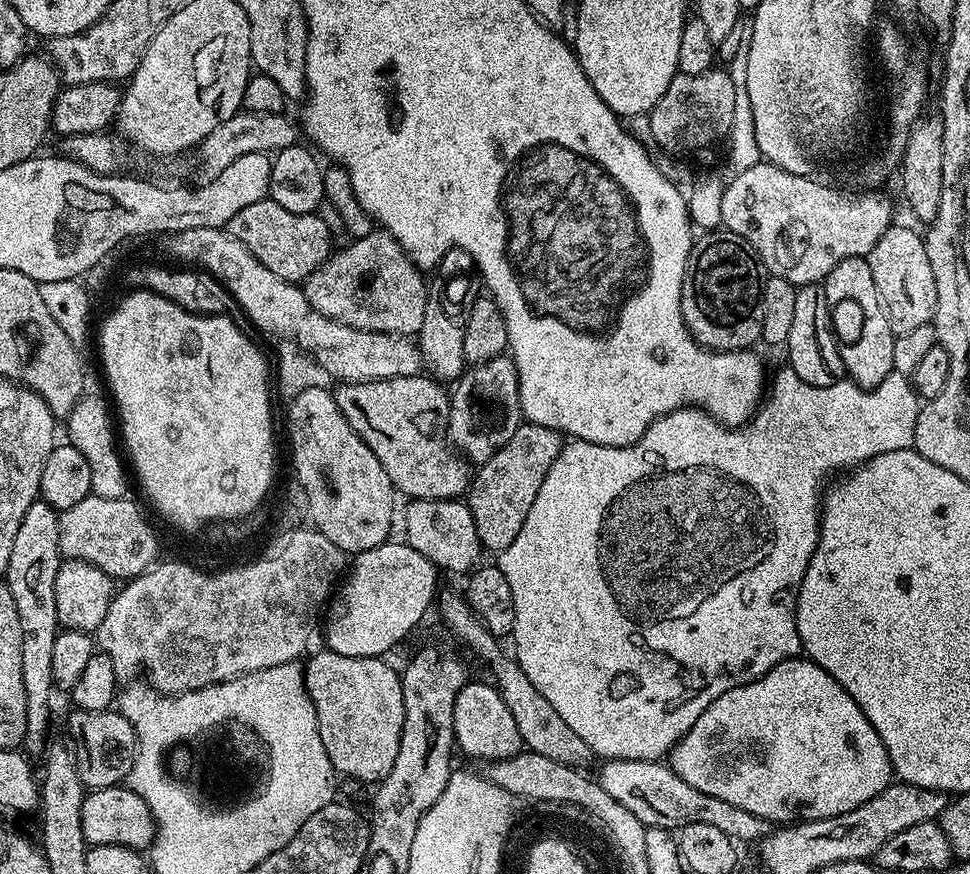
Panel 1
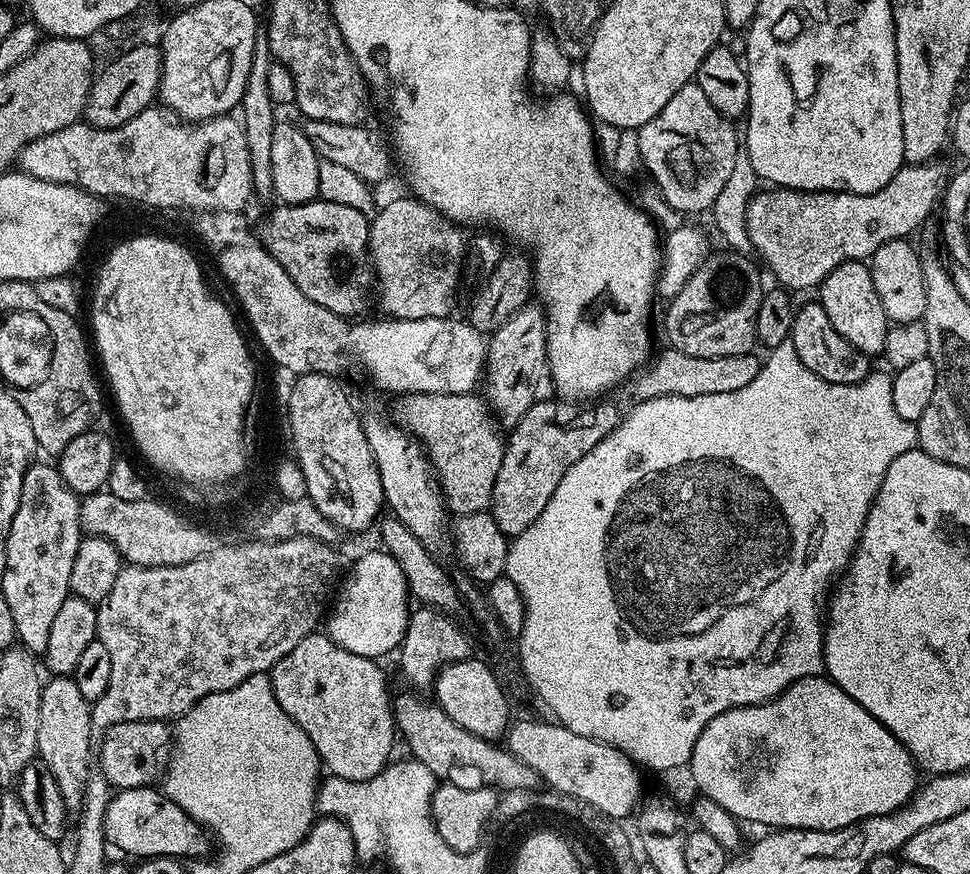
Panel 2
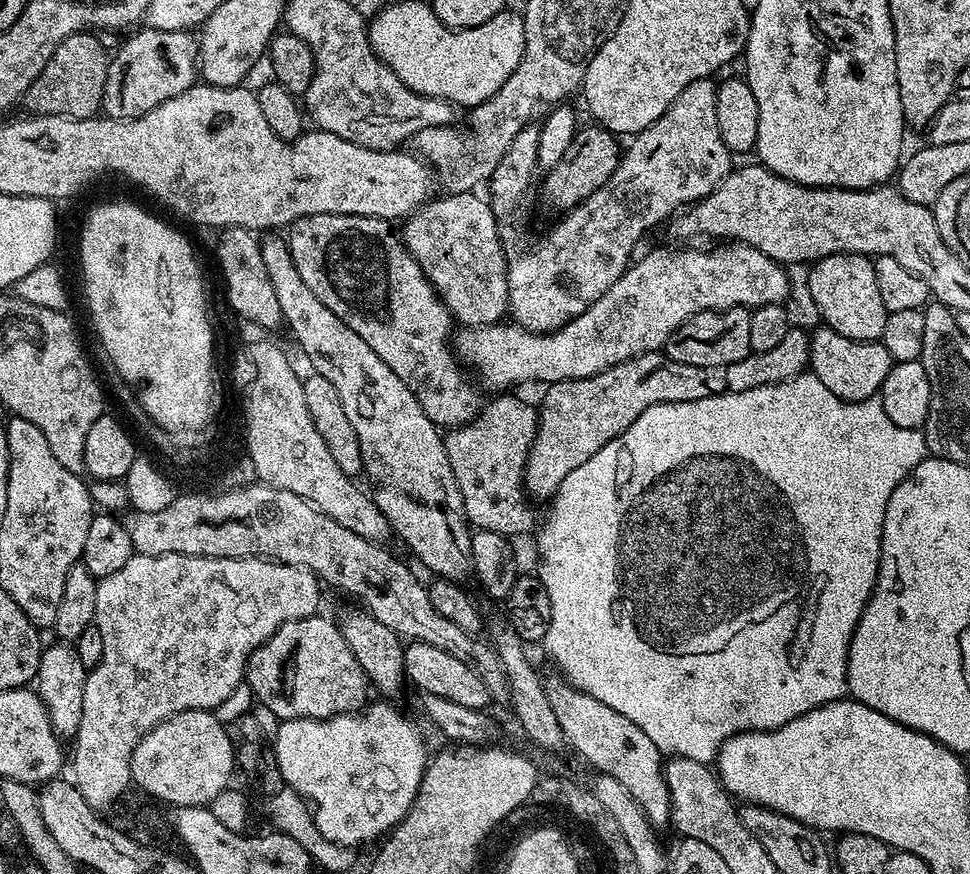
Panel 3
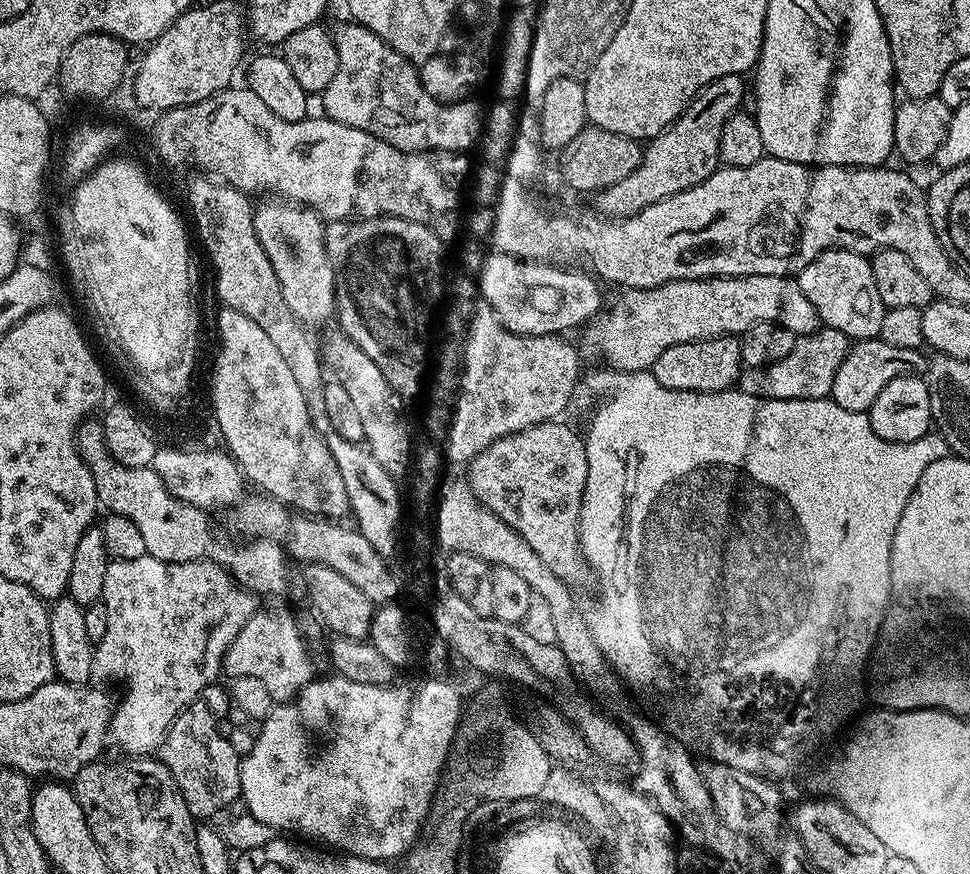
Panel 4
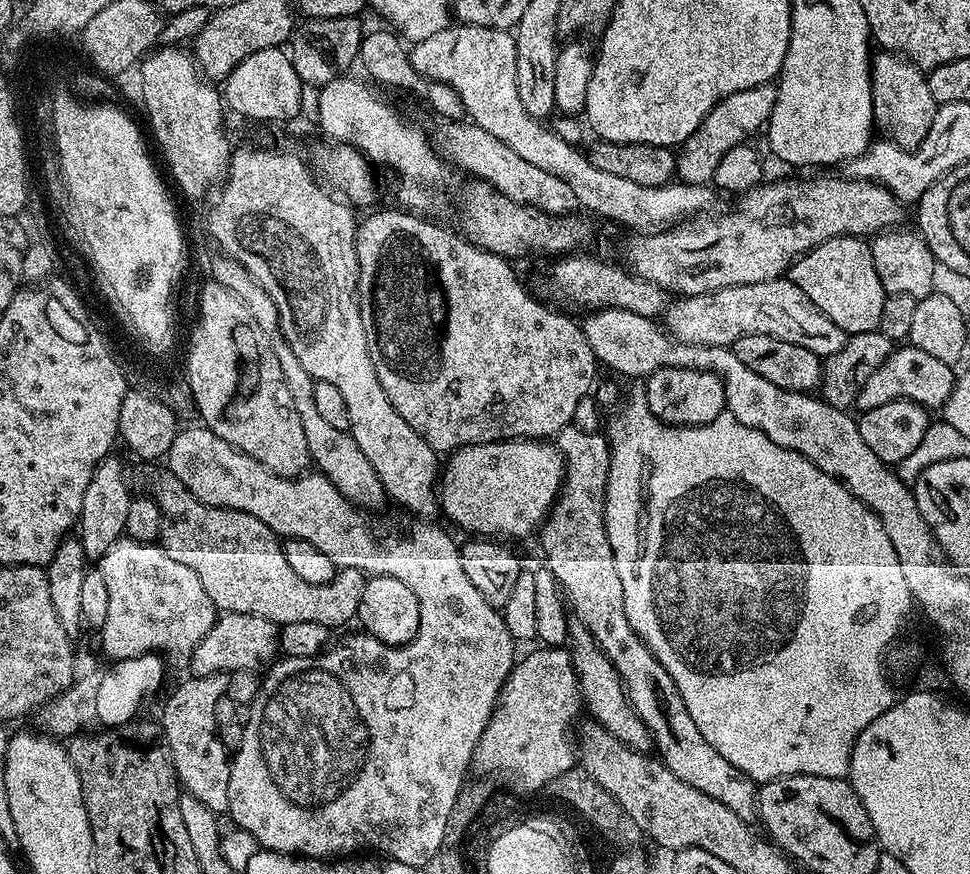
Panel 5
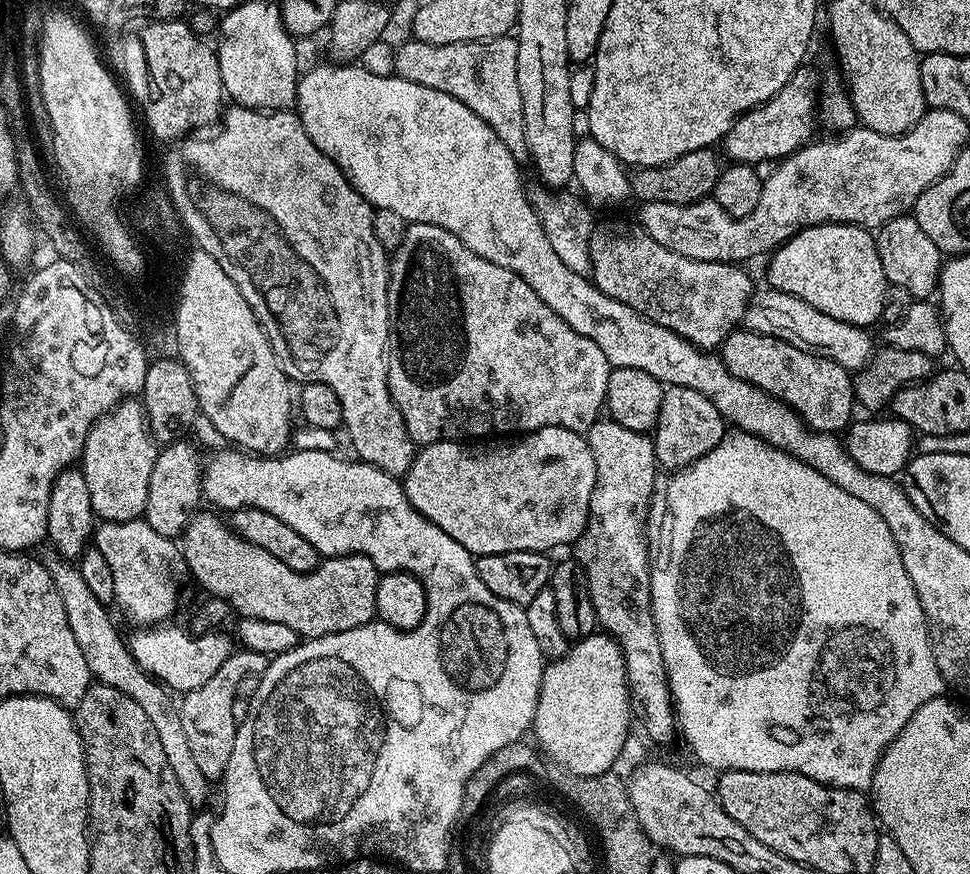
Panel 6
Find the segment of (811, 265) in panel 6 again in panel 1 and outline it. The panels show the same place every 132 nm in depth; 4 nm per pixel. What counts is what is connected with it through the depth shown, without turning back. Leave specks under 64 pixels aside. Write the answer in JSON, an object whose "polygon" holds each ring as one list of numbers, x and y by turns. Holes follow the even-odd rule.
{"polygon":[[855,256,838,262,838,266,830,270,822,283,828,308,834,310,835,319,838,321,840,353,847,379,860,388,878,386,882,378,893,372,896,336,890,330,888,319,880,305,878,290,874,286,874,274,870,274,867,259]]}

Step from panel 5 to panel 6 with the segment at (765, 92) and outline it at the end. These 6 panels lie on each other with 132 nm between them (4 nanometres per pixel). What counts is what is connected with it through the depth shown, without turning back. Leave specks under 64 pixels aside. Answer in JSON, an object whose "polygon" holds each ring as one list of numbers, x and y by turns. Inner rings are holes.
{"polygon":[[802,66,790,78,790,82,786,82,786,86,774,94,774,98,752,108,733,122,732,129,724,135,722,152,729,161,738,164,761,166,767,160,779,162,809,143,815,128,818,128,816,76,808,66]]}

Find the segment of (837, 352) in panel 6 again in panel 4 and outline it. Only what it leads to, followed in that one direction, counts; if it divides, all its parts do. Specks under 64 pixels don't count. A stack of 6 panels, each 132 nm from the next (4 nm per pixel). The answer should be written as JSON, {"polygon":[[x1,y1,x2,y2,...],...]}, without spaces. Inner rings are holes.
{"polygon":[[709,276,707,280,675,280,674,282,666,282,659,284,653,288,629,288,621,291,621,296,613,302,612,308,605,307,603,311,592,317,583,329,584,336,588,339,588,344,601,356,605,365,611,366,613,369,622,372,643,372,651,369,655,360,660,357,670,346,678,346,682,342,694,342,695,340,705,340,706,338,714,338,715,336,736,336,745,332,750,326,754,326,758,322,774,322,781,324,795,332,797,336,807,336,809,332,815,332,821,327,820,316,814,310,810,298,806,298,806,294,802,294,802,286,799,279,787,276]]}

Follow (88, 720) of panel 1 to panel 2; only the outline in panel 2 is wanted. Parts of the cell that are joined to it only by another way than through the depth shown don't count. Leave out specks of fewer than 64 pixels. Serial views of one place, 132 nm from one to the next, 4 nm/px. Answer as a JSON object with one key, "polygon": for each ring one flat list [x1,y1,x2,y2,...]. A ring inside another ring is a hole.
{"polygon":[[165,721,118,722,118,726,107,729,103,736,104,741,98,744,98,772,108,779,113,789,147,788,161,779,162,765,172,743,172,728]]}

